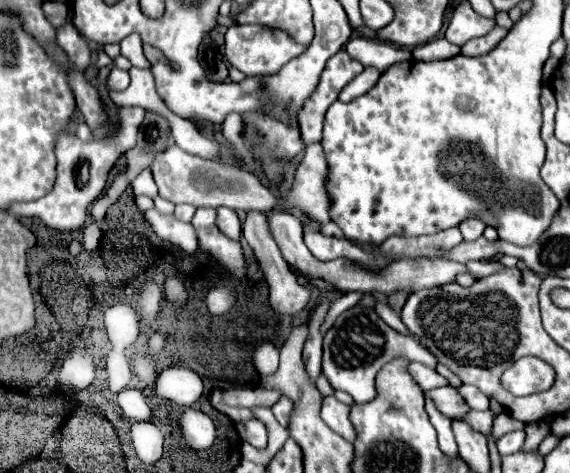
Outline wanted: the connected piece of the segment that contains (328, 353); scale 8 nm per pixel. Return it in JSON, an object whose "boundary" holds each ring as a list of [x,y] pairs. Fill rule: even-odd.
{"boundary":[[[354,305],[336,319],[334,327],[324,337],[322,371],[334,389],[350,393],[356,403],[368,403],[376,397],[376,375],[386,363],[390,363],[396,357],[404,357],[408,361],[420,361],[430,369],[436,369],[436,357],[432,357],[432,353],[424,349],[418,341],[414,341],[410,335],[402,335],[392,327],[388,327],[376,315],[374,309]]]}

